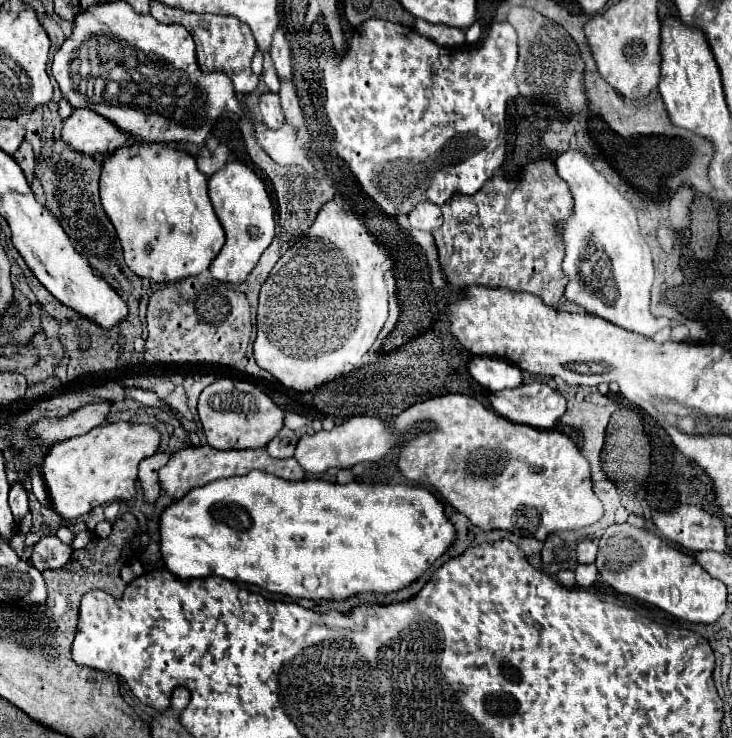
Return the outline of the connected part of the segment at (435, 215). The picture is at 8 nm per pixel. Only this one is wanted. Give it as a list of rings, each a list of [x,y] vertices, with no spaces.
[[[422,202],[408,214],[408,220],[410,220],[410,226],[416,230],[434,232],[438,226],[442,226],[442,212],[440,212],[440,206]]]

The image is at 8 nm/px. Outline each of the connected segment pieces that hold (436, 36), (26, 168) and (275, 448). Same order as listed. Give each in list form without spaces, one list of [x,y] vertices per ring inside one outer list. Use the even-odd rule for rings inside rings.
[[[416,20],[414,30],[430,40],[434,40],[440,46],[458,46],[464,44],[464,30],[454,30],[448,26],[438,26],[438,24],[430,24],[426,20]]]
[[[24,140],[24,142],[20,144],[20,148],[16,150],[14,160],[16,160],[16,164],[22,168],[26,180],[32,182],[32,178],[34,178],[34,152],[32,152],[32,146],[30,146],[26,140]]]
[[[282,428],[268,444],[266,444],[266,452],[274,458],[290,458],[296,450],[296,442],[298,442],[298,436],[296,432],[288,430],[288,428]]]

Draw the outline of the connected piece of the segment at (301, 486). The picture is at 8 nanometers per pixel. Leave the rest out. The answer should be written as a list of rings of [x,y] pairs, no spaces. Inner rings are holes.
[[[250,472],[246,476],[234,476],[226,480],[214,480],[206,486],[192,488],[182,500],[170,504],[162,516],[160,516],[160,552],[164,558],[166,568],[176,574],[180,580],[190,580],[190,578],[204,578],[210,574],[228,578],[228,580],[242,580],[248,584],[256,584],[268,592],[274,594],[284,594],[294,600],[348,600],[356,594],[372,592],[372,594],[392,594],[398,592],[406,586],[410,586],[414,580],[418,580],[436,558],[440,558],[454,542],[456,542],[456,530],[454,524],[448,520],[444,514],[442,502],[426,488],[418,486],[408,486],[408,484],[364,484],[364,482],[350,482],[350,484],[334,484],[334,482],[324,482],[324,480],[300,480],[300,482],[286,482],[282,478],[276,478],[266,472]],[[306,576],[316,576],[318,578],[318,588],[306,588],[304,578]]]

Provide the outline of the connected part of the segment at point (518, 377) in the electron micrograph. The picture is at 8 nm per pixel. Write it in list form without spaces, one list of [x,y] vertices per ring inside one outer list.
[[[474,356],[468,364],[468,372],[484,388],[496,392],[504,388],[518,388],[522,384],[522,370],[502,358]]]

